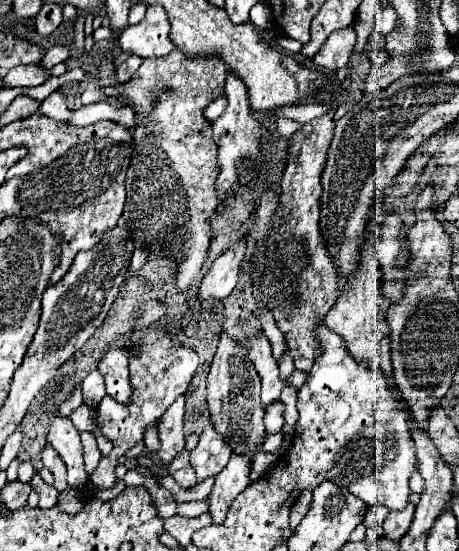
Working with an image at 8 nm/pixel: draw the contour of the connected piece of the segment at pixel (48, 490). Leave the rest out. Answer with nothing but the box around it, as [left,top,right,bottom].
[29,472,59,508]

